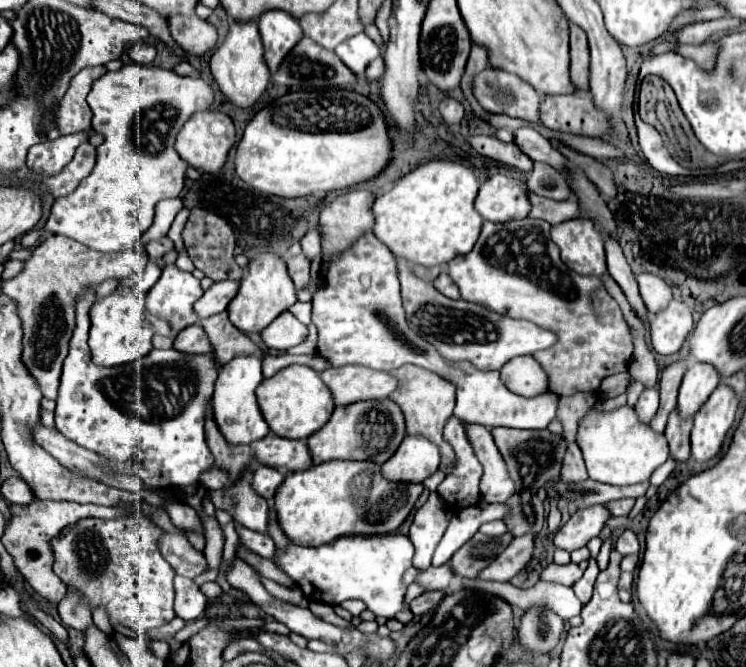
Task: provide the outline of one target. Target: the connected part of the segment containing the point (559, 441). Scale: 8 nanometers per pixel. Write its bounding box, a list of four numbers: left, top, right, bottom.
[492,428,566,518]

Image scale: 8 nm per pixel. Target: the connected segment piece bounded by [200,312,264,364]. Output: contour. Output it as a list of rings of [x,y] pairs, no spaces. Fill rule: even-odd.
[[[220,312],[218,316],[210,316],[206,320],[200,320],[200,326],[210,336],[210,342],[214,346],[212,354],[220,364],[230,362],[238,352],[250,352],[252,356],[264,358],[264,352],[238,328],[234,328],[228,320],[228,312]]]

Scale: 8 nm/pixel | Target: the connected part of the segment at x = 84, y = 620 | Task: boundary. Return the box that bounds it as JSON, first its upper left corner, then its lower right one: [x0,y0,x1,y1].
[58,588,92,630]

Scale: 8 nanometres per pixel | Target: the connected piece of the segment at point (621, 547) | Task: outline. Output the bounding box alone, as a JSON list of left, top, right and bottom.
[614,530,638,556]

